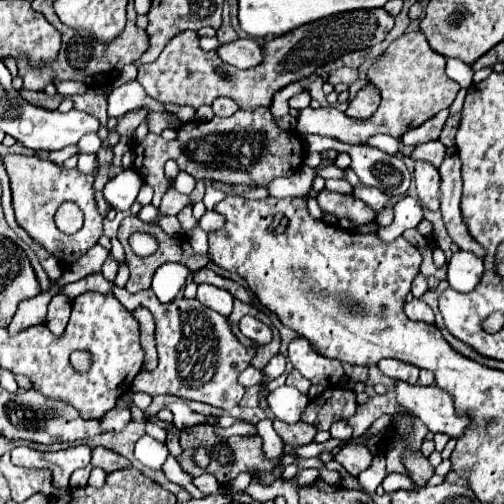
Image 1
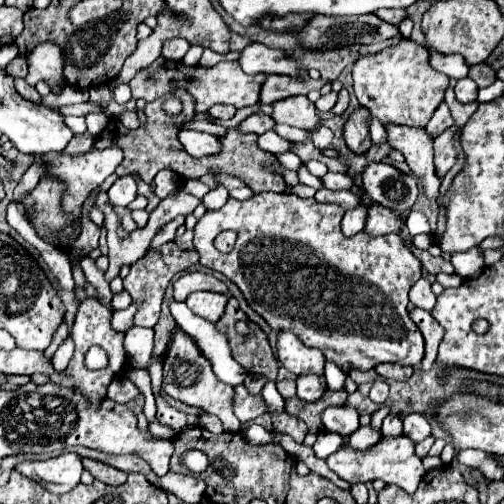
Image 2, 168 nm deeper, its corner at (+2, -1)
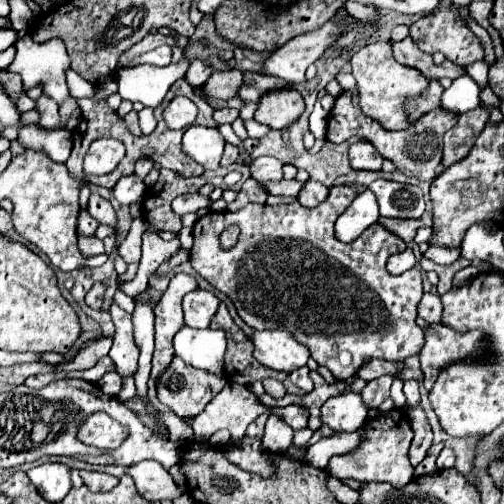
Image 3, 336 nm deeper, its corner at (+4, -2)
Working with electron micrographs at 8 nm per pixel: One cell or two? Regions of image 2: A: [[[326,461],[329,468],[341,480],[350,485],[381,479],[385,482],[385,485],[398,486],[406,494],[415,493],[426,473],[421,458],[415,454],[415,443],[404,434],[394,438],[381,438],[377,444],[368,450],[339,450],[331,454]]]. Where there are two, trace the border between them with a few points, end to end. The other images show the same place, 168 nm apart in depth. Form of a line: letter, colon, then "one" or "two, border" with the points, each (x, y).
A: one

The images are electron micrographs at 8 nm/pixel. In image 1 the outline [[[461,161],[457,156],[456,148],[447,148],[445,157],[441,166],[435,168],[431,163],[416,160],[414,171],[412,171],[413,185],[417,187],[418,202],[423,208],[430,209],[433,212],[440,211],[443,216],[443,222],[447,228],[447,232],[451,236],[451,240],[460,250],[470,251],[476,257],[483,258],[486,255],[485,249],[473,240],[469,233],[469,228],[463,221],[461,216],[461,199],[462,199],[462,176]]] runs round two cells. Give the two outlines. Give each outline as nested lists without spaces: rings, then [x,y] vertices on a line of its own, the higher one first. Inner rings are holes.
[[[447,148],[445,157],[438,167],[441,176],[440,186],[440,212],[443,222],[451,240],[460,250],[470,251],[476,257],[483,258],[486,255],[485,249],[473,240],[469,233],[469,228],[461,216],[462,199],[462,176],[461,161],[457,156],[456,148]]]
[[[416,160],[412,171],[413,185],[417,187],[418,202],[423,208],[440,211],[441,176],[438,168],[425,161]]]

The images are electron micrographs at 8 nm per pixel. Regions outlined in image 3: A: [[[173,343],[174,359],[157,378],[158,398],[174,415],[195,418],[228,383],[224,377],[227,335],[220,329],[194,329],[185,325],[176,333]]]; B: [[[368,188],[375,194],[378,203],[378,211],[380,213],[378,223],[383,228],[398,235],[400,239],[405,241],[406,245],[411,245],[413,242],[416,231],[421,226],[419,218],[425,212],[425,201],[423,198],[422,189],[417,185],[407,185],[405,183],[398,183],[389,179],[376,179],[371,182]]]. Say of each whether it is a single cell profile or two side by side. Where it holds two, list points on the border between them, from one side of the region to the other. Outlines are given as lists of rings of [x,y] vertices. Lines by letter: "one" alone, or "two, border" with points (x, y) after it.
A: two, border (174, 356), (178, 355), (190, 365), (223, 376)
B: two, border (380, 216), (399, 218), (418, 219)

